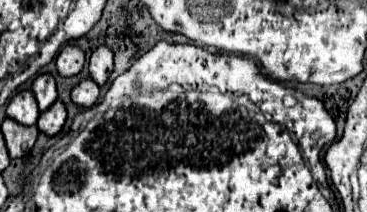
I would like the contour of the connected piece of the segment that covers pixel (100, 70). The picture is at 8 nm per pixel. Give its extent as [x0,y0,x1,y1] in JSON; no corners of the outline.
[90,45,114,85]

